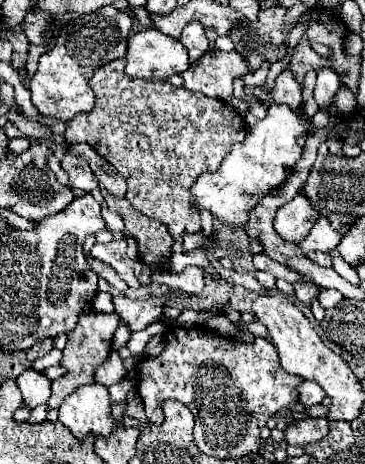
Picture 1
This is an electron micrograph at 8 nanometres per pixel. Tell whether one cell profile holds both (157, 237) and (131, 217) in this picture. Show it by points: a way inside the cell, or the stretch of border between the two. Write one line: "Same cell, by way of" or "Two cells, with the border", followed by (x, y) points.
Same cell, by way of (145, 226)

